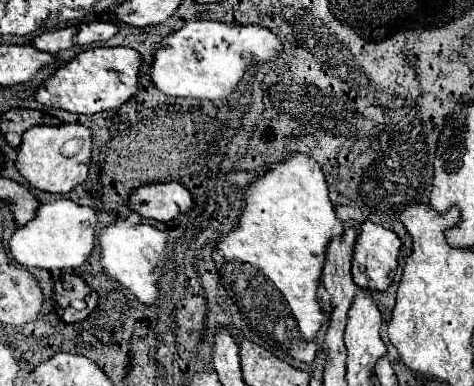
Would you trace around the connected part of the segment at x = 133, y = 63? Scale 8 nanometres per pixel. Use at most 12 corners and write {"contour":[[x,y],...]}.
{"contour":[[92,48],[40,86],[36,100],[76,114],[138,94],[142,54]]}

